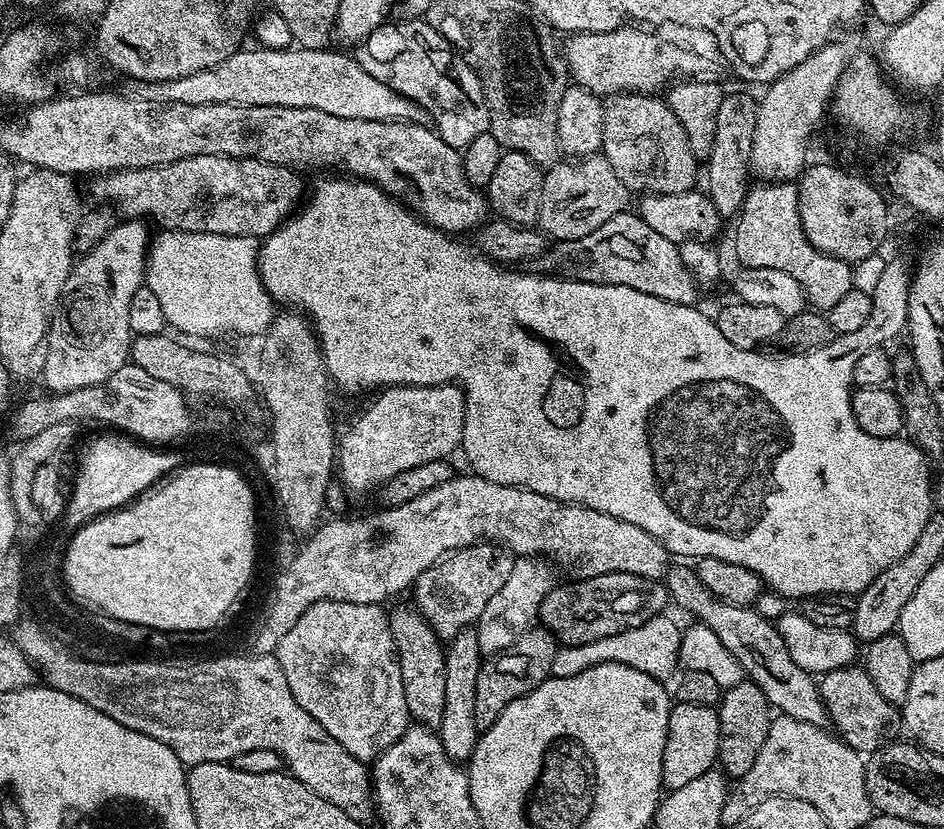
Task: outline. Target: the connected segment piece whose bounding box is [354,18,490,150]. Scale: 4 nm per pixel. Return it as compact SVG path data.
M408 18L400 23L389 22L378 26L365 40L359 41L357 48L360 49L355 49L354 55L362 70L366 70L366 74L374 74L378 82L384 82L386 86L390 86L390 90L410 98L415 104L425 108L434 125L434 131L440 135L442 142L462 150L470 142L474 142L478 134L488 131L490 110L486 106L479 78L452 47L451 42L442 38L442 34L438 34L438 30L431 28L423 19Z

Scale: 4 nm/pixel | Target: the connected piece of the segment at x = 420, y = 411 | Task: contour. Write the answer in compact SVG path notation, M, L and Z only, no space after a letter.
M397 384L383 389L379 395L381 396L349 426L348 433L345 436L341 435L338 440L338 476L349 493L372 492L375 488L376 491L383 489L384 485L389 484L394 477L411 470L413 466L422 466L422 462L434 462L451 457L451 452L461 447L466 402L464 390L460 385Z

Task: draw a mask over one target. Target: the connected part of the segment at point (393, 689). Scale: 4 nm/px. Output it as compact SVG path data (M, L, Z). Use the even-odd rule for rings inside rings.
M323 600L310 606L306 610L306 614L302 614L302 618L298 618L298 622L294 622L294 627L282 637L282 642L278 642L274 653L278 666L282 666L282 674L286 674L286 682L290 682L290 694L294 694L298 706L302 706L302 710L306 710L306 714L310 714L310 718L314 718L314 722L321 724L326 730L326 734L330 734L330 738L334 738L340 743L355 760L365 762L374 762L391 744L398 742L398 738L402 738L404 731L410 727L406 694L402 690L402 670L400 663L396 661L396 643L394 642L394 634L390 630L389 613L383 612L384 610L379 604Z

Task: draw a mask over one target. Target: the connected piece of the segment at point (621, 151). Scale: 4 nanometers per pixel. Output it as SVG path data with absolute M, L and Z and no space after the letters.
M621 92L604 105L603 156L614 166L629 193L682 194L697 187L698 161L686 142L682 122L670 110L667 99L656 94Z

